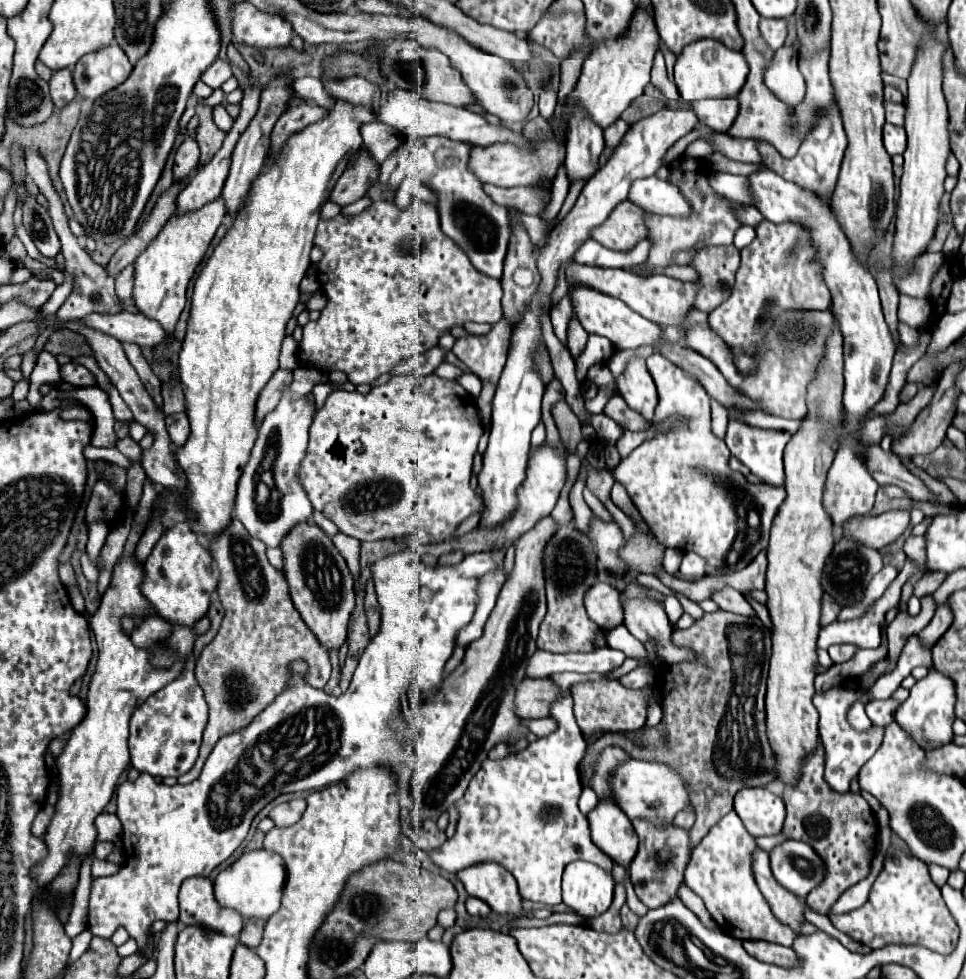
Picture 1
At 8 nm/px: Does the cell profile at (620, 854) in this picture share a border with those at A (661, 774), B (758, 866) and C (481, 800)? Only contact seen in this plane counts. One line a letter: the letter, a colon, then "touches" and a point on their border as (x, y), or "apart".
A: touches (623, 812)
B: apart
C: touches (595, 843)

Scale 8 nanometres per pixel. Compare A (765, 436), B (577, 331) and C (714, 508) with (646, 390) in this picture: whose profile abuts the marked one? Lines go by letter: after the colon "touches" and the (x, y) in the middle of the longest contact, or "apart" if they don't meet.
A: apart
B: apart
C: touches (655, 389)

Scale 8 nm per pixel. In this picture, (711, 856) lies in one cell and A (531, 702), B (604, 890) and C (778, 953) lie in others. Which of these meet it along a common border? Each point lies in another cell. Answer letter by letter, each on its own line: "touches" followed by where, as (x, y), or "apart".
A: apart
B: apart
C: touches (768, 941)

